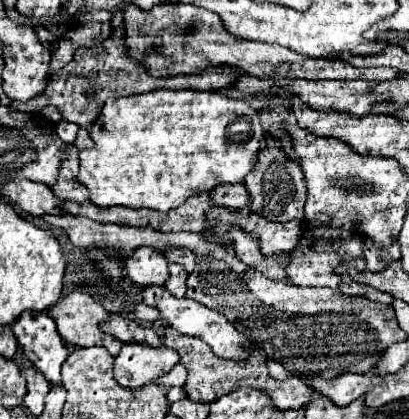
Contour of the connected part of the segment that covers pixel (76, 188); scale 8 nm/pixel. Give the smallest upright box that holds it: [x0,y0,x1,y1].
[53,146,89,202]

